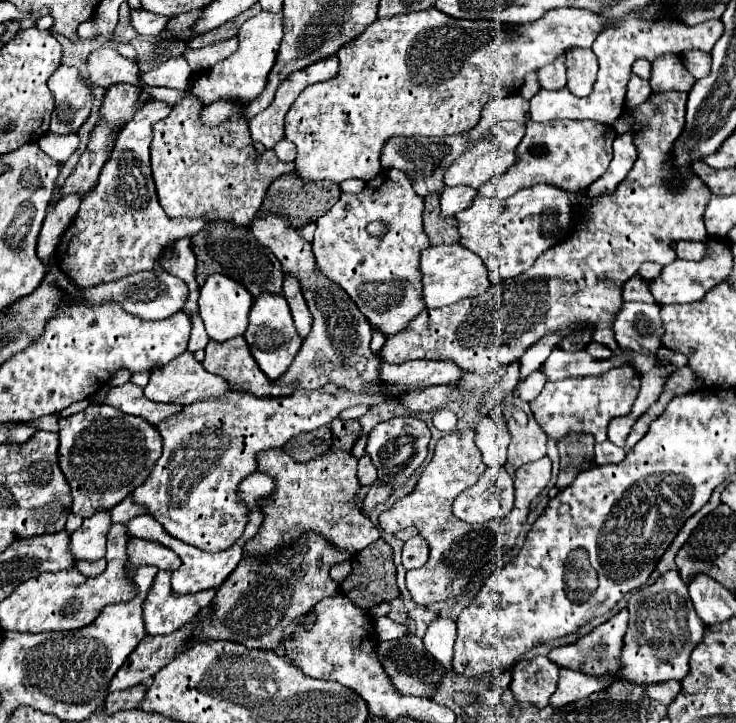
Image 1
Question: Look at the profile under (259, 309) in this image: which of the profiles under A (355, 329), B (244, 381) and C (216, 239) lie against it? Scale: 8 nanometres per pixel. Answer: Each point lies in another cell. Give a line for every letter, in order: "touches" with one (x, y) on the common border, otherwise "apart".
A: touches (292, 361)
B: touches (255, 362)
C: touches (266, 292)

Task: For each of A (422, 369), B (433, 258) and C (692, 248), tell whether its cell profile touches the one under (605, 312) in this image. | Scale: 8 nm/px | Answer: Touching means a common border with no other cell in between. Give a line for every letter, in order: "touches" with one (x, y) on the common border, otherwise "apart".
A: touches (426, 360)
B: touches (459, 300)
C: touches (684, 240)

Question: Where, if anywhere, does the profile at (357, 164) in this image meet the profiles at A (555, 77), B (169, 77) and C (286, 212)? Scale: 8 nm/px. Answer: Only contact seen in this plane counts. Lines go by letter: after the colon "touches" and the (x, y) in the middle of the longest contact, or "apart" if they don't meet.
A: touches (549, 63)
B: apart
C: touches (314, 182)

